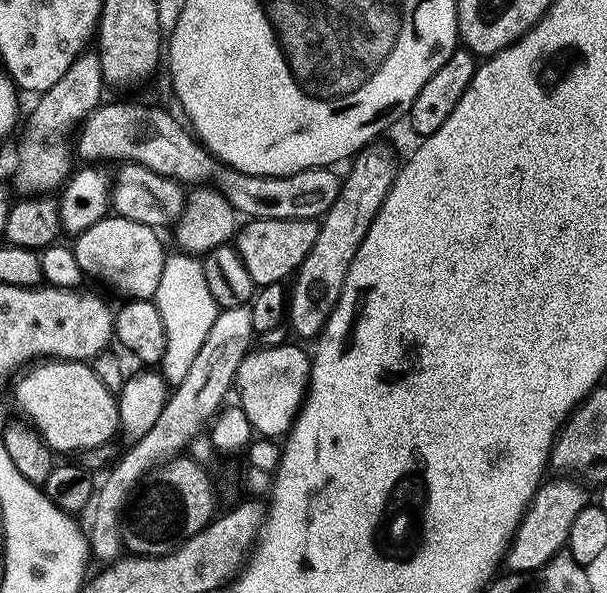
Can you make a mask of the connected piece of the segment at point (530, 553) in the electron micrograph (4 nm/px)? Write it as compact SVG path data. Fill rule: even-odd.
M549 478L536 488L532 502L528 504L524 516L520 518L518 529L512 534L512 541L506 552L506 567L508 563L509 572L533 571L546 565L546 561L550 561L550 557L554 557L559 551L565 550L570 529L573 528L578 513L590 503L590 498L583 491L585 488L575 478L552 478L556 479Z

